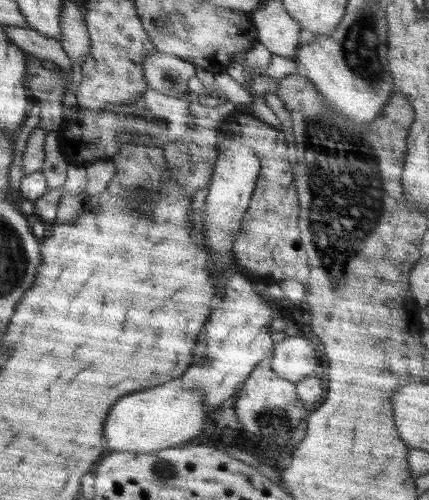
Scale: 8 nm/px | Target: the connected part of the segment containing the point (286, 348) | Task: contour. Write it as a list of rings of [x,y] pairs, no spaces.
[[[297,334],[294,337],[285,337],[284,340],[274,343],[274,353],[270,359],[271,368],[279,378],[290,380],[298,383],[303,378],[315,374],[317,368],[317,360],[315,360],[316,348],[302,334]]]

